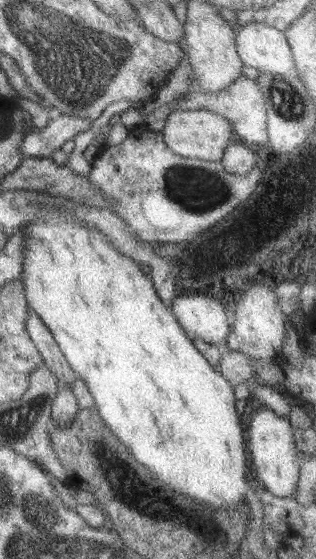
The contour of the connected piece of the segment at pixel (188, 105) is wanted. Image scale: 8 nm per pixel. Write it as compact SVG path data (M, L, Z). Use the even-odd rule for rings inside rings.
M239 76L229 88L219 91L219 93L201 94L196 91L190 91L187 95L183 95L181 101L171 104L173 110L192 110L192 109L206 109L213 113L218 113L221 117L227 119L232 123L237 135L241 139L245 139L248 145L259 145L259 147L270 147L267 143L267 123L269 121L268 113L266 112L266 102L259 84L249 77Z

